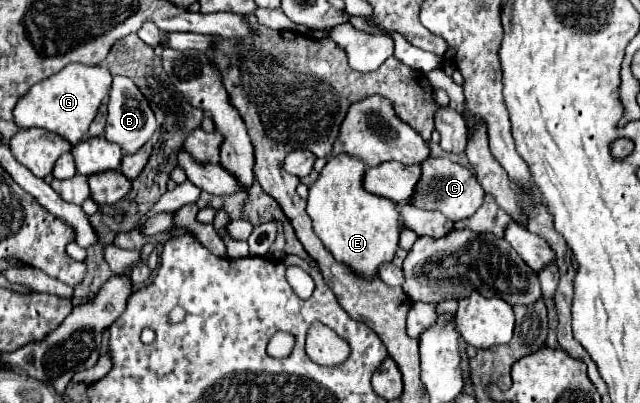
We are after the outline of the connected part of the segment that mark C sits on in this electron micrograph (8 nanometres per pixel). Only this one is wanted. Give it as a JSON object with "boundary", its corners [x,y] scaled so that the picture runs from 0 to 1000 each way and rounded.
{"boundary":[[[670,390],[655,414],[658,414],[658,444],[648,459],[648,479],[639,494],[639,509],[664,519],[664,524],[689,524],[705,548],[730,543],[752,514],[758,474],[752,474],[752,459],[745,454],[742,434],[723,409],[708,404],[702,395]]]}

